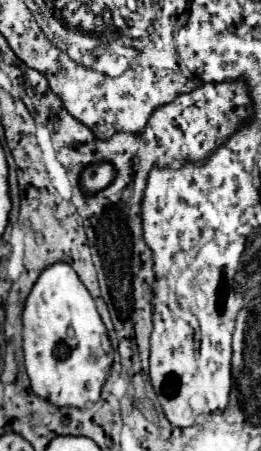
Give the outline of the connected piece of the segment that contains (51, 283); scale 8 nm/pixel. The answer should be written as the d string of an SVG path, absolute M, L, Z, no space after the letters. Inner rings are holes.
M55 262L47 266L23 308L23 352L31 390L55 406L77 406L95 402L101 396L103 382L113 364L113 348L107 330L85 284L81 284L73 266Z

